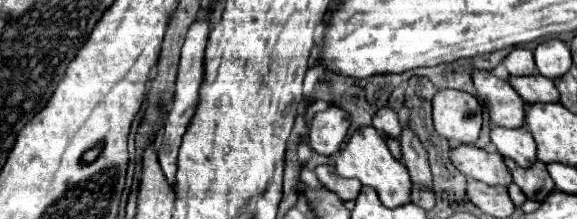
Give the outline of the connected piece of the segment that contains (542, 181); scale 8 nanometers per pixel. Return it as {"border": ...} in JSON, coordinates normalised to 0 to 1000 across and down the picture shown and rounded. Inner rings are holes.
{"border":[[[877,721],[877,758],[884,767],[891,831],[919,913],[943,922],[943,904],[960,868],[960,831],[939,740],[929,740],[922,767],[901,767],[894,740]]]}

